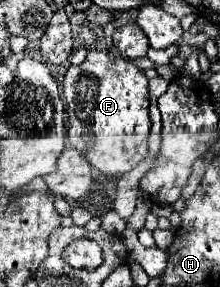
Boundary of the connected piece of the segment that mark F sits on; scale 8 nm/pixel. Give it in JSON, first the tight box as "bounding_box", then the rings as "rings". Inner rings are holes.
{"bounding_box":[63,49,149,177],"rings":[[[91,49],[79,67],[69,67],[63,77],[69,113],[69,143],[85,153],[89,165],[107,177],[121,177],[147,157],[149,89],[143,71],[123,57]]]}

